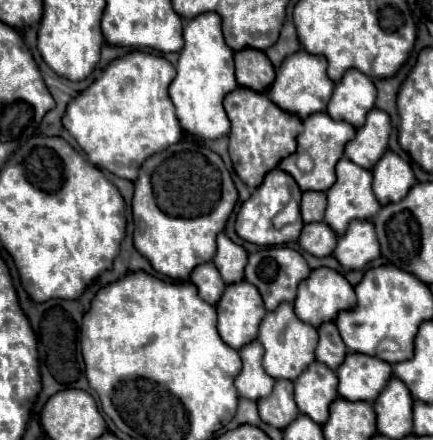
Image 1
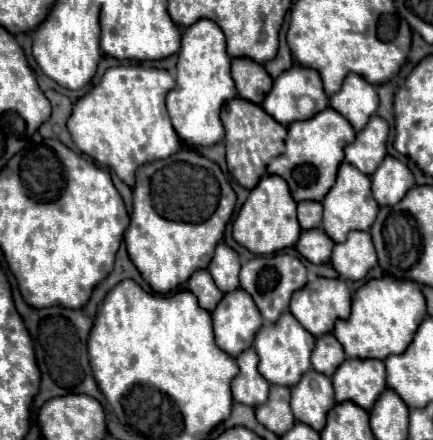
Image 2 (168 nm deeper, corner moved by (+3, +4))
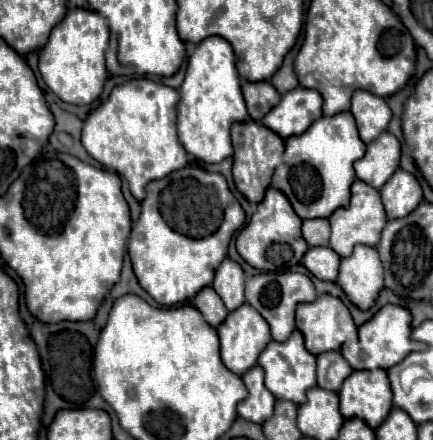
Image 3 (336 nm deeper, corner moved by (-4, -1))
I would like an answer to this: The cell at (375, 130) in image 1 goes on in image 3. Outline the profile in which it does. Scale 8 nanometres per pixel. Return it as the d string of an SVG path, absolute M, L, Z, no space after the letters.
M383 132L383 136L379 136L371 144L367 144L365 156L355 162L357 178L363 180L365 184L371 184L377 190L381 190L381 186L399 168L399 158L401 158L399 140L393 134Z

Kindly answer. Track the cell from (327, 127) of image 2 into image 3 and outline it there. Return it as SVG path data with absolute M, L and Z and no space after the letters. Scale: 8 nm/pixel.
M351 112L323 116L315 120L305 134L285 140L285 162L275 170L271 186L287 196L301 220L329 218L335 208L347 206L351 198L349 188L355 182L353 162L363 156L365 148L363 140L359 140Z

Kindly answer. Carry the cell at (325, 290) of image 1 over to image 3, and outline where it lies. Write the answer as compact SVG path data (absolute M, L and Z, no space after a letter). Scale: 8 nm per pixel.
M323 294L321 298L317 298L311 304L299 304L297 306L297 330L303 334L305 338L305 348L317 356L323 352L331 352L331 350L339 350L345 342L355 342L357 340L357 326L347 310L347 306L329 294Z

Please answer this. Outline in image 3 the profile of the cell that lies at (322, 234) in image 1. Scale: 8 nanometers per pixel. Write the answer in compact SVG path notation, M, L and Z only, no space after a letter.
M309 248L303 256L303 266L319 280L335 282L337 270L339 270L339 254L335 254L331 248Z

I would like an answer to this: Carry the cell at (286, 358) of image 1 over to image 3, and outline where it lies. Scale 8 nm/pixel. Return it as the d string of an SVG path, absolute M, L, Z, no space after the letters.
M295 330L285 342L269 342L261 352L259 362L265 370L265 386L273 392L277 400L291 400L293 404L303 404L303 396L309 388L315 386L315 356L307 352L303 334Z

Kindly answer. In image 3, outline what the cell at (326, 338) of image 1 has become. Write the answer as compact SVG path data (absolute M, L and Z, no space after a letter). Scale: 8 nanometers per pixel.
M325 352L317 356L317 386L337 392L343 380L351 374L351 366L341 352Z

